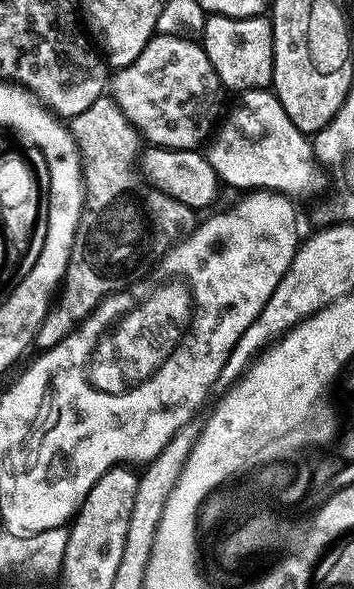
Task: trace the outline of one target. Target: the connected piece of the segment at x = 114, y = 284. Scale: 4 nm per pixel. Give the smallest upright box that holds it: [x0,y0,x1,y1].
[33,97,197,351]

